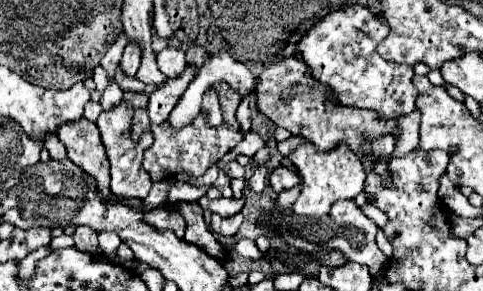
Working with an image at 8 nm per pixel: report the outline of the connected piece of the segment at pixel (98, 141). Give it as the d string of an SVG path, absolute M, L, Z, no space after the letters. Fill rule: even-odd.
M78 120L78 122L68 122L58 130L58 138L66 144L68 158L74 160L86 174L90 174L96 180L98 186L98 196L106 198L108 202L124 202L128 206L144 210L144 202L138 198L122 198L114 196L110 190L110 164L108 156L104 152L102 136L100 130L94 122L88 120Z

